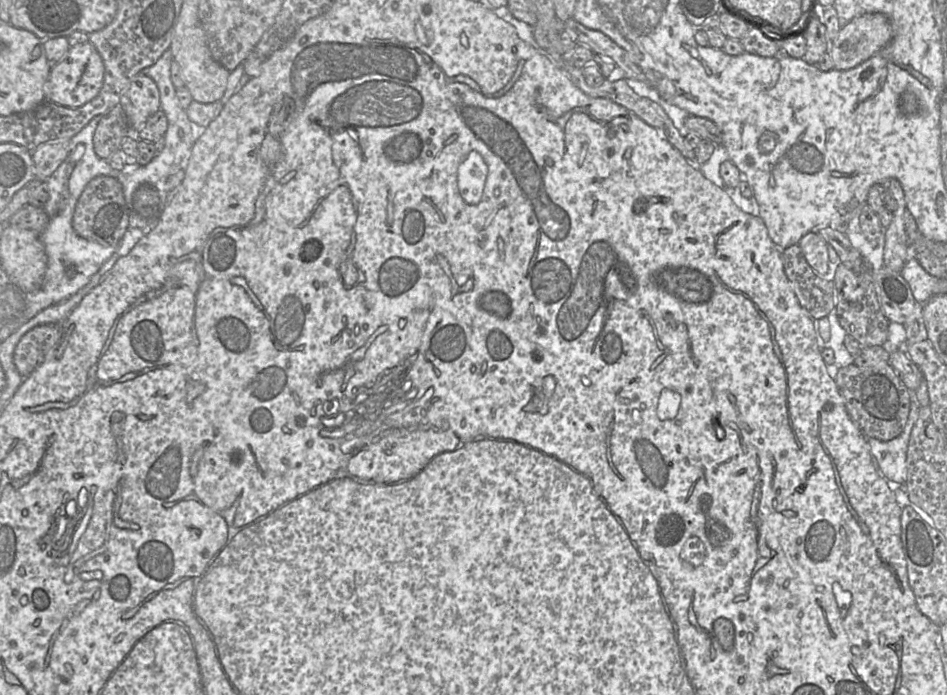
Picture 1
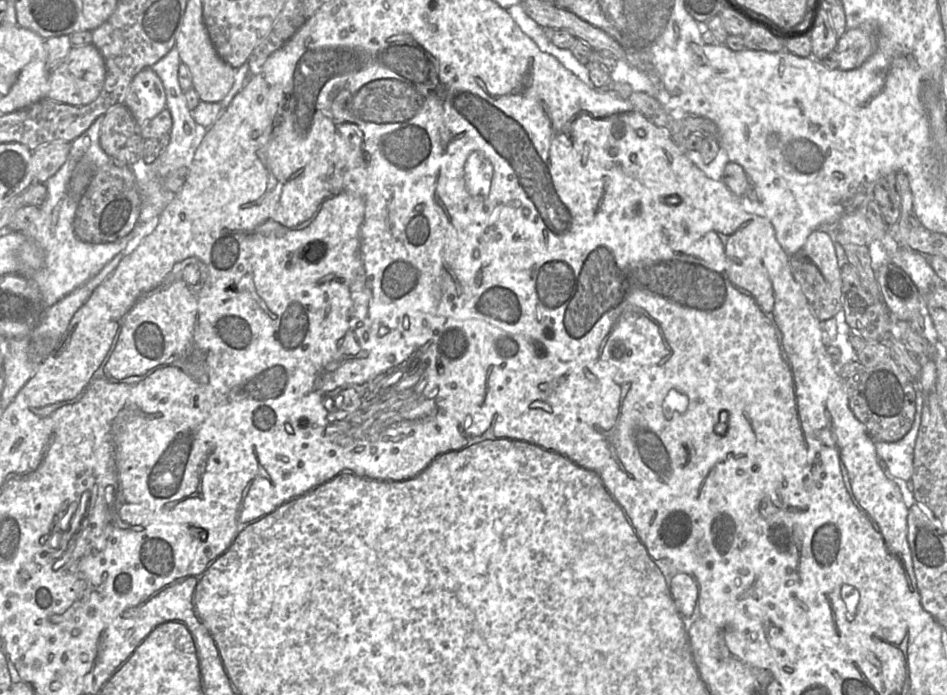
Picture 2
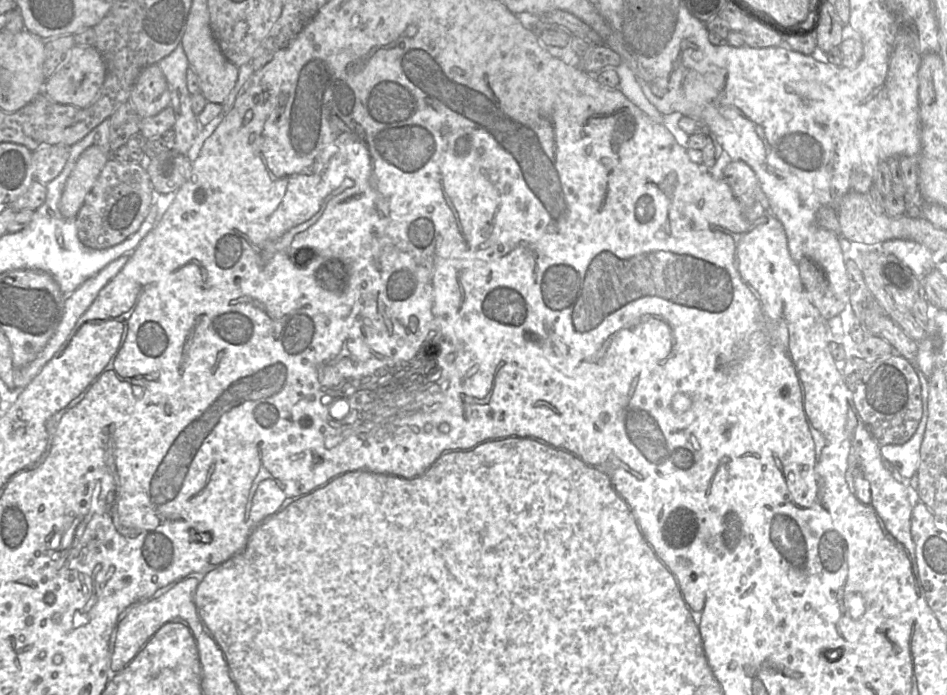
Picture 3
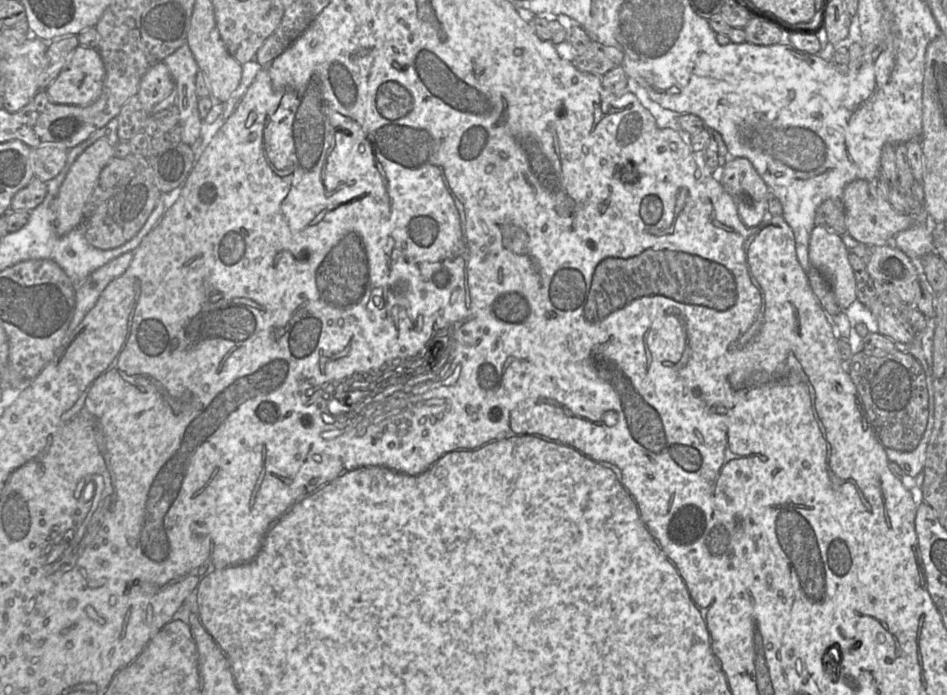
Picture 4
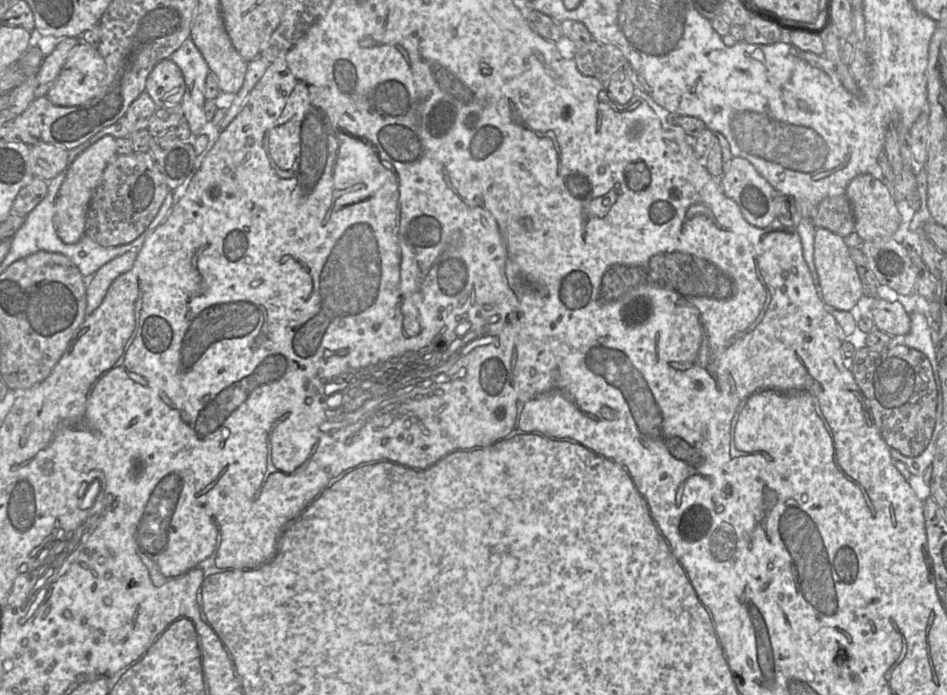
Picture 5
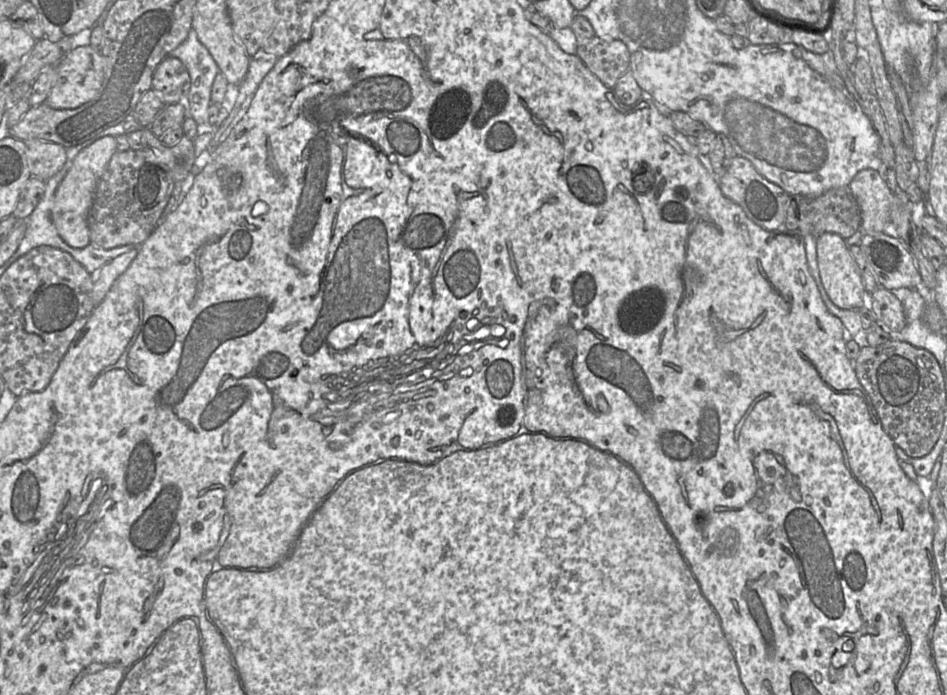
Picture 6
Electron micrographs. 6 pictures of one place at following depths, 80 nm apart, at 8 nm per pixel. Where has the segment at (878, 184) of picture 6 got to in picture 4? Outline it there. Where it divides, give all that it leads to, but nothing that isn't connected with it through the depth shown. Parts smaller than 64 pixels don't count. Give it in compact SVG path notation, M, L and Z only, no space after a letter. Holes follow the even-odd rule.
M858 179L850 182L842 194L846 211L847 233L860 243L869 246L883 246L892 243L895 236L909 229L915 217L896 211L889 200L883 199L877 188L877 181Z

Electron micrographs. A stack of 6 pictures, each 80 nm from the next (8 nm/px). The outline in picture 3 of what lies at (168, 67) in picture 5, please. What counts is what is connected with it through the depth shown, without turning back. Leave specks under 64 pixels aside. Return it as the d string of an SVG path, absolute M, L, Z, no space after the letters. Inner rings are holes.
M157 64L147 66L141 71L131 89L129 102L141 119L155 116L170 107L168 84Z

